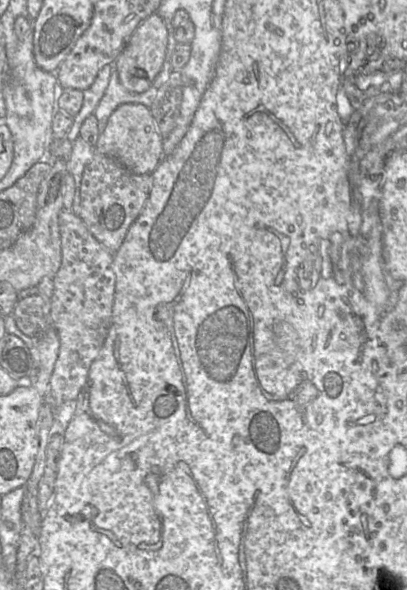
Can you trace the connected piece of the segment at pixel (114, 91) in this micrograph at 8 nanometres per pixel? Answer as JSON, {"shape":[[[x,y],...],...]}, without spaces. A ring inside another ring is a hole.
{"shape":[[[173,26],[167,28],[167,30],[168,43],[162,68],[146,91],[142,93],[132,93],[128,91],[122,85],[113,63],[113,72],[110,76],[108,87],[94,110],[94,115],[98,120],[98,129],[100,133],[104,131],[110,115],[119,105],[124,103],[139,103],[150,107],[159,88],[169,79],[170,74],[173,71],[171,67],[171,58],[177,41],[174,38],[175,29]]]}

